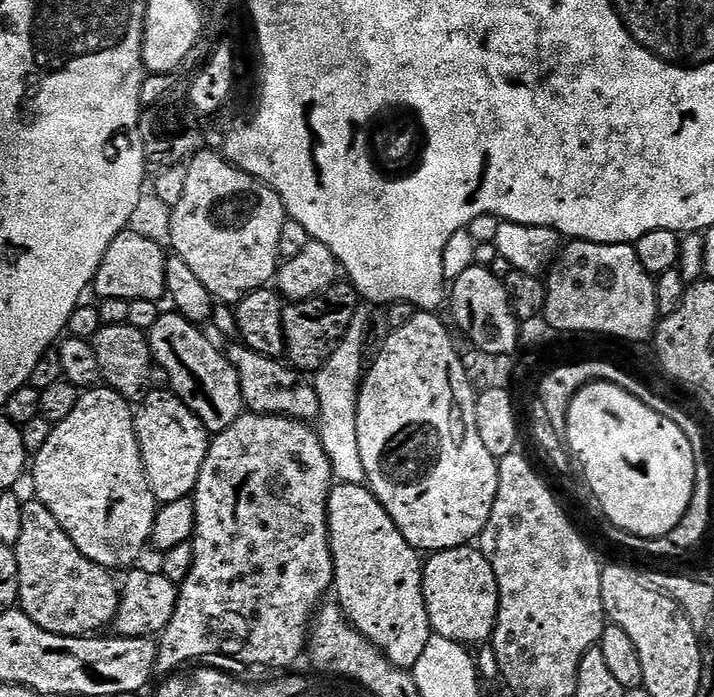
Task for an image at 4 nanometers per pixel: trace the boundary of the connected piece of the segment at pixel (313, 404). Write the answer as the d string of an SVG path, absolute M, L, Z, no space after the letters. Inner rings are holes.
M232 342L226 348L230 366L238 374L238 386L242 386L244 407L257 416L288 416L292 420L316 422L320 418L318 394L315 383L305 373L289 366L283 359L263 356L247 348L242 342Z

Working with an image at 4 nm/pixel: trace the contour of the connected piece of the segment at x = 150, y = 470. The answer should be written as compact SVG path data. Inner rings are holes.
M153 390L135 409L136 437L150 490L161 505L191 497L202 462L206 462L210 433L202 421L171 391Z

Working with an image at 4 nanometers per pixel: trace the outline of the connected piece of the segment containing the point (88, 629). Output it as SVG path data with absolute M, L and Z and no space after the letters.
M35 498L29 500L22 510L22 534L14 545L18 564L17 581L20 583L19 611L26 613L42 630L59 636L91 636L107 629L104 627L107 624L109 627L115 621L116 612L120 609L121 589L118 580L116 584L112 577L115 575L82 555L44 504Z

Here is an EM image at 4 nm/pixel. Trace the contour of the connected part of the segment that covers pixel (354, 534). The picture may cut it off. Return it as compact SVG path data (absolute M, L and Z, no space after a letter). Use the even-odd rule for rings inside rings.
M340 482L328 495L328 541L336 567L334 596L345 618L396 667L415 668L422 650L434 635L424 601L424 566L421 553L402 538L398 526L386 514L372 489L360 482Z

